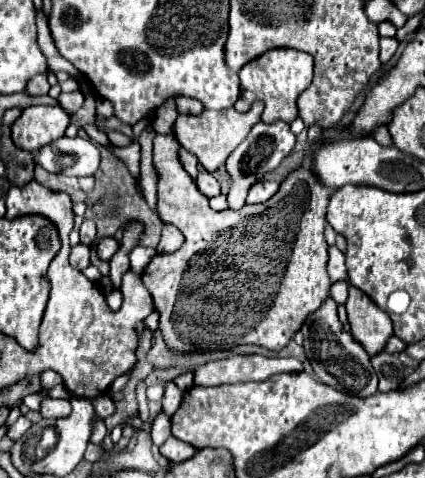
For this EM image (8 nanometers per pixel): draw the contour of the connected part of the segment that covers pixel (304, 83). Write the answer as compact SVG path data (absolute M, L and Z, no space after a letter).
M271 49L257 59L249 61L241 71L241 95L235 103L237 111L249 111L253 101L263 101L265 111L261 119L265 123L285 121L291 123L297 119L297 97L311 85L313 79L313 57L297 49Z

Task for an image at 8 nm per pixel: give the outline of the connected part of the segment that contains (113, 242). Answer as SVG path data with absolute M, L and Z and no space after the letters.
M105 237L105 239L101 239L99 245L97 245L99 257L105 259L105 261L109 261L117 249L119 249L119 241L117 241L115 237Z

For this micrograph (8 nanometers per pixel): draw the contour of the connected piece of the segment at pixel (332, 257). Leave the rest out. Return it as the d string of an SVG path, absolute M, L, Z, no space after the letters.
M331 245L329 247L329 265L327 265L327 271L329 271L329 277L333 281L339 281L339 279L347 279L347 267L345 267L345 253L339 251L337 245Z

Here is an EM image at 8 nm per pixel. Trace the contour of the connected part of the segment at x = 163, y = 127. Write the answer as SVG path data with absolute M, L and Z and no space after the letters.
M169 97L169 99L155 111L155 121L153 121L155 133L171 133L175 119L177 119L175 97Z

